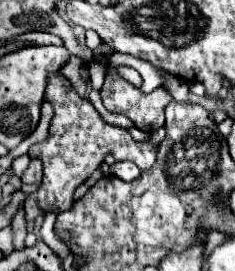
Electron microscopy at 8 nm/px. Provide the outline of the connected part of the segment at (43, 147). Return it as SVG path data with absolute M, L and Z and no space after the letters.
M55 73L49 79L51 81L47 83L45 99L53 105L55 115L51 119L49 137L29 149L31 157L43 161L45 175L43 175L41 189L29 195L25 203L27 221L33 221L39 215L37 201L39 201L39 211L47 211L47 209L53 209L55 213L67 211L73 205L75 187L79 187L103 163L107 155L113 155L117 161L133 161L141 171L149 169L155 163L155 155L157 155L157 145L149 141L135 141L127 129L105 123L103 117L95 111L95 107L87 99L81 99L71 89L71 85L63 79L61 73Z

